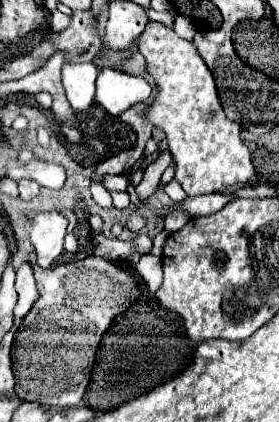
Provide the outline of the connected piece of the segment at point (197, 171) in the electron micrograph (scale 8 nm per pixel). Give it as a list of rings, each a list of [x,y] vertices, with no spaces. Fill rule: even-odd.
[[[147,23],[137,45],[147,59],[147,71],[159,85],[159,95],[145,115],[151,125],[167,133],[171,155],[177,163],[175,179],[181,183],[183,191],[189,197],[197,197],[227,191],[237,183],[255,185],[259,175],[253,167],[249,149],[239,137],[241,125],[225,117],[213,75],[193,41],[181,39],[161,23]]]

